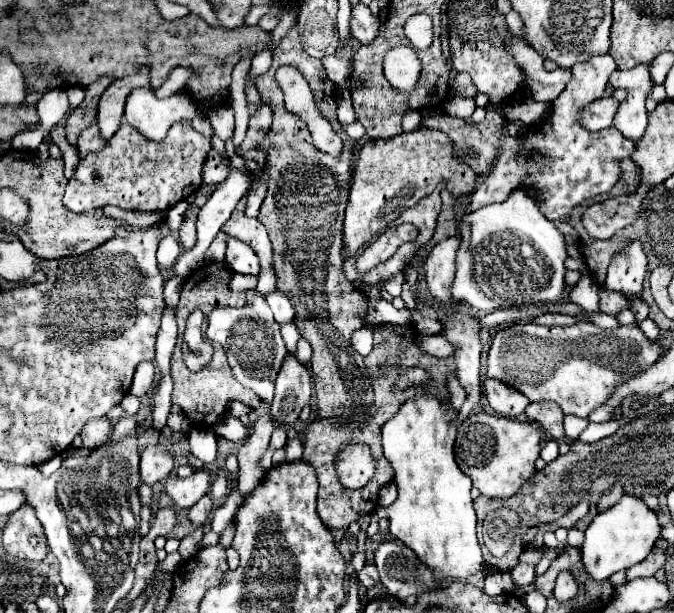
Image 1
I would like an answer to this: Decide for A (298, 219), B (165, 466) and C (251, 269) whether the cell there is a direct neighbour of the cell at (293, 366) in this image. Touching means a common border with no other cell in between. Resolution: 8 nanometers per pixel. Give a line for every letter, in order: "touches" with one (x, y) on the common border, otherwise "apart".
A: touches (312, 384)
B: apart
C: apart

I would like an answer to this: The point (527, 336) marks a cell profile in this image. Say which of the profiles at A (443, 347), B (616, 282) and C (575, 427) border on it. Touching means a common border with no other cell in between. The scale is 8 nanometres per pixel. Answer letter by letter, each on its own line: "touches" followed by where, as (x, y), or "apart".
A: apart
B: apart
C: touches (576, 416)

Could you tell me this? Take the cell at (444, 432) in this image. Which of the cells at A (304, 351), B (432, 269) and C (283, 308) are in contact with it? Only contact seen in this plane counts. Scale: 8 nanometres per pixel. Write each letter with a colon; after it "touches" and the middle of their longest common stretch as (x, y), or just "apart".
A: apart
B: apart
C: apart

